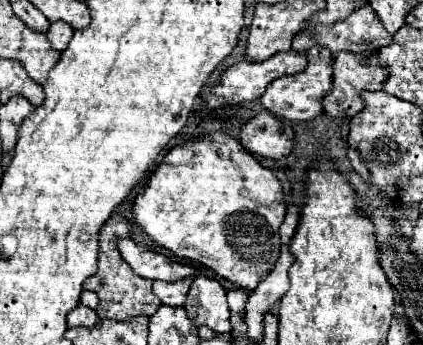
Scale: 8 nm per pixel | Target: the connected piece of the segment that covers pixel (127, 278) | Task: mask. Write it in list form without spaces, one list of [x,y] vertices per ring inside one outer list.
[[[112,215],[108,219],[108,223],[100,231],[98,271],[96,271],[96,275],[86,279],[86,283],[84,283],[84,289],[94,291],[98,295],[98,299],[100,299],[100,303],[96,307],[96,313],[98,313],[100,319],[128,321],[128,319],[138,317],[138,315],[152,317],[160,307],[160,301],[152,293],[152,281],[138,277],[118,253],[118,239],[122,239],[126,235],[132,235],[132,225],[122,215]]]

